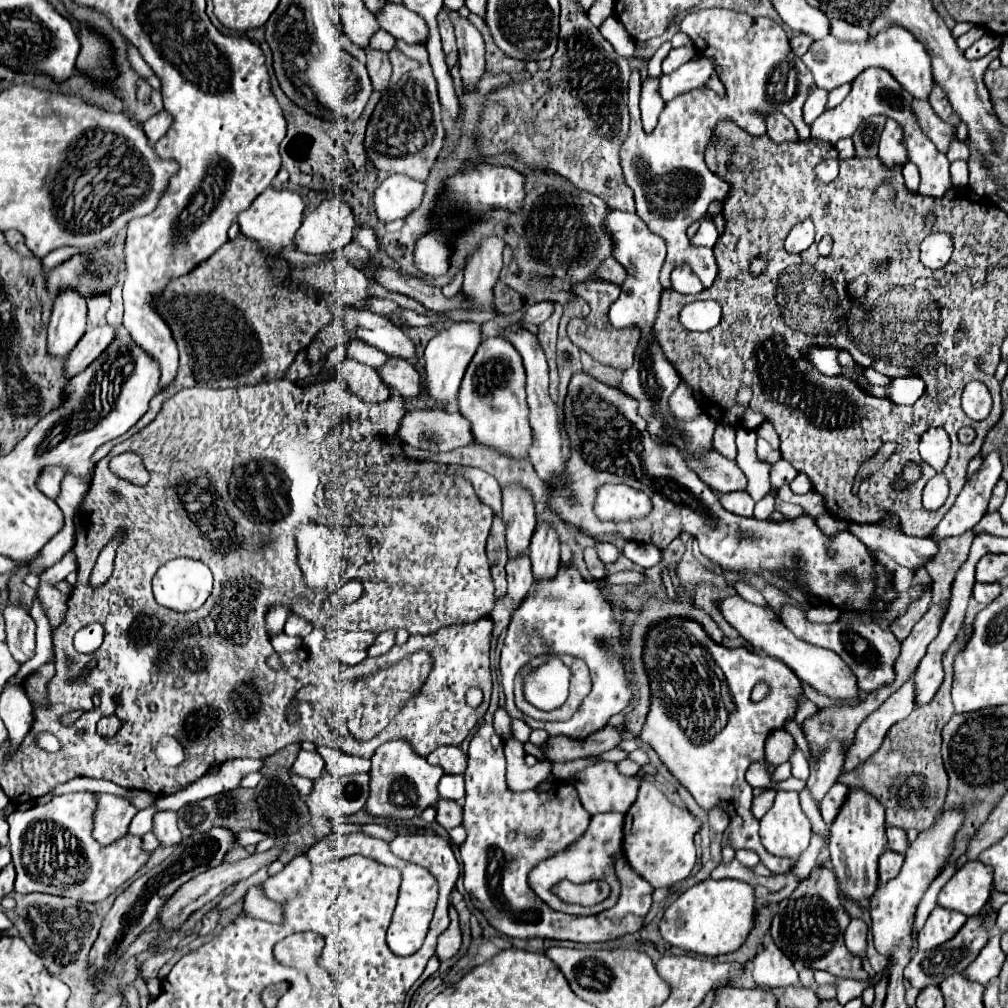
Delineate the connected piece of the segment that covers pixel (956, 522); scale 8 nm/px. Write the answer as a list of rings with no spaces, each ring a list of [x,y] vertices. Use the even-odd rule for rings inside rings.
[[[994,450],[984,458],[980,470],[976,470],[966,480],[966,486],[958,494],[954,506],[946,512],[946,516],[940,520],[940,524],[928,538],[940,542],[944,538],[962,536],[966,530],[972,530],[986,514],[992,488],[996,480],[1000,480],[1000,472],[1002,472],[1000,454]]]

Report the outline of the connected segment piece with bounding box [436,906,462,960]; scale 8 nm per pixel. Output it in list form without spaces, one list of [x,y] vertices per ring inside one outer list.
[[[450,906],[450,926],[438,936],[436,956],[440,960],[448,960],[448,958],[452,958],[458,952],[460,944],[462,944],[462,936],[460,936],[460,928],[458,928],[458,914]]]

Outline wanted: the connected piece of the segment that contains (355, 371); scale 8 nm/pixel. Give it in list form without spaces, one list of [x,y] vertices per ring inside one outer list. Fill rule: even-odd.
[[[344,360],[340,376],[348,384],[350,392],[362,400],[386,400],[392,394],[374,368],[356,360]]]

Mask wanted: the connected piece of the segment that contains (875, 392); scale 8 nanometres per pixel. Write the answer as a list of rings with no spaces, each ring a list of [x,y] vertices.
[[[918,376],[894,378],[892,384],[886,388],[874,386],[870,394],[878,398],[890,398],[894,404],[912,404],[924,394],[924,382]]]

